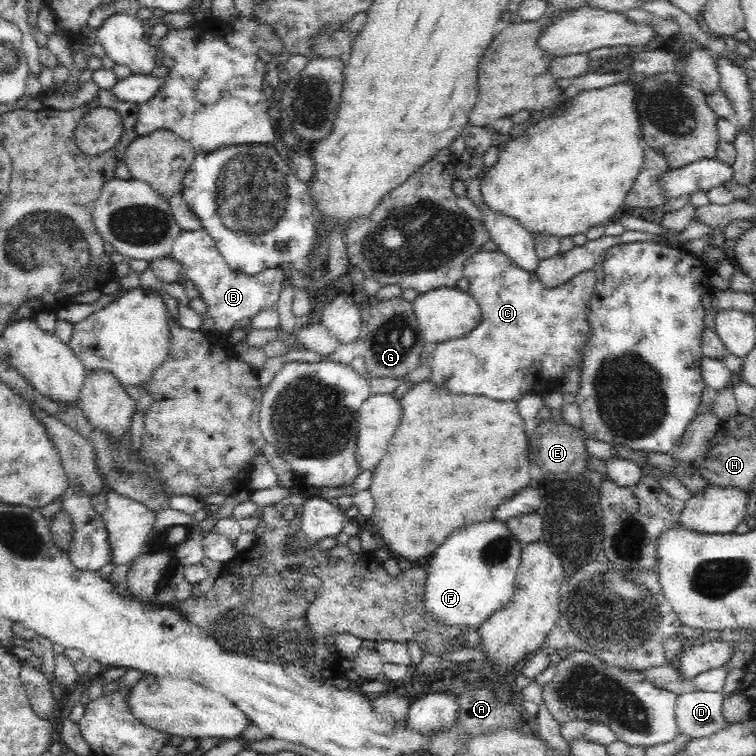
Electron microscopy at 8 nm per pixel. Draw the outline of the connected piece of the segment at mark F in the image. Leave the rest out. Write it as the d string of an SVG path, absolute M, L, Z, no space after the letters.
M487 521L470 524L446 538L446 542L430 554L426 560L426 584L424 585L423 603L430 616L446 626L480 626L494 612L502 608L516 592L517 568L521 561L519 540L508 530L502 521Z

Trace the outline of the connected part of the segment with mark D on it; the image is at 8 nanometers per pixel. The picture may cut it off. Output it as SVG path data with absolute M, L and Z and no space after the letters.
M688 692L677 695L676 725L686 739L700 739L720 733L729 724L722 714L721 692Z

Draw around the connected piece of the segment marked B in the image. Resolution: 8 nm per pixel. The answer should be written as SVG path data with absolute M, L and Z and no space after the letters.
M203 228L194 231L182 231L176 238L176 241L174 241L171 257L177 260L182 269L184 269L184 274L186 274L188 280L191 280L192 284L196 287L200 299L208 307L208 315L212 318L218 334L220 332L228 334L230 326L235 326L242 319L252 319L262 310L275 307L279 300L283 281L285 280L285 271L279 267L264 270L264 272L254 277L237 274L234 270L230 269L227 260L221 257L221 253L218 252L213 238Z

